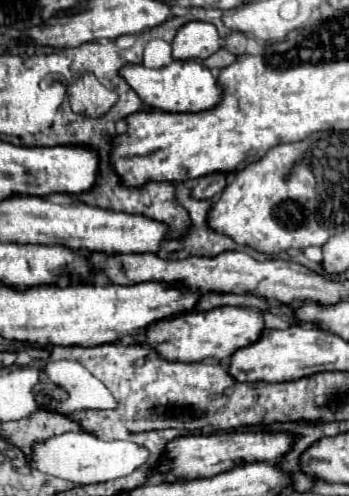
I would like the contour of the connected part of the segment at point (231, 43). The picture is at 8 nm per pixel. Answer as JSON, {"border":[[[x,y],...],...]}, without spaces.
{"border":[[[230,32],[226,38],[224,38],[224,48],[230,50],[232,54],[236,56],[242,56],[246,52],[246,36],[242,32]]]}

